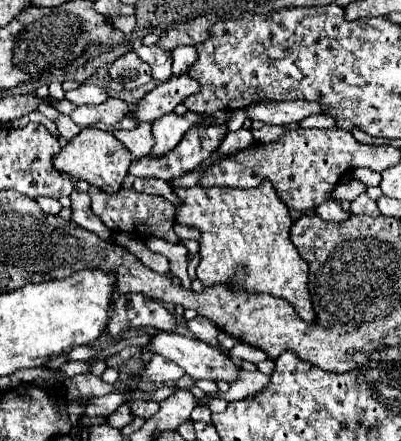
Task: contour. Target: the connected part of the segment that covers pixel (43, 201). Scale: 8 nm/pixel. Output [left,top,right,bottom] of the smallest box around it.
[36,198,62,216]

